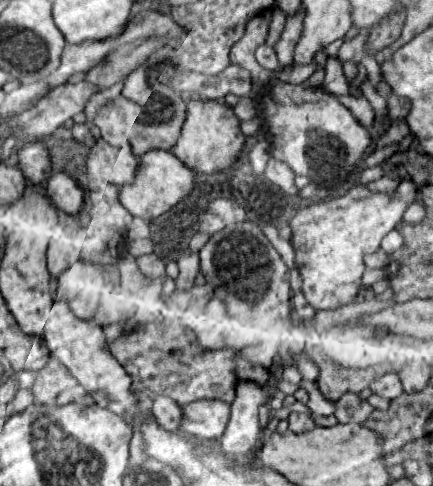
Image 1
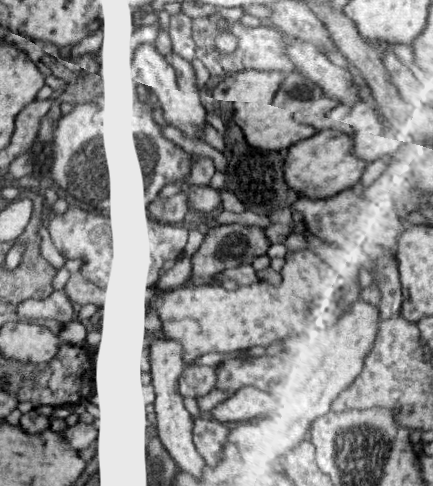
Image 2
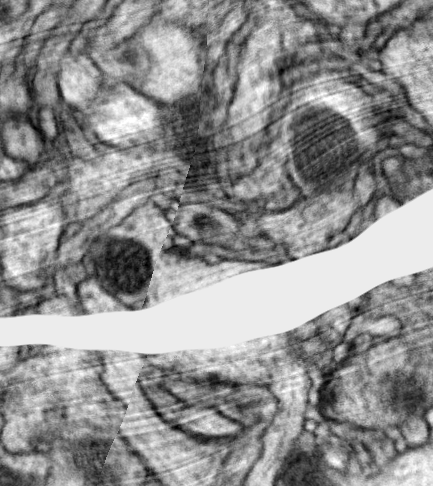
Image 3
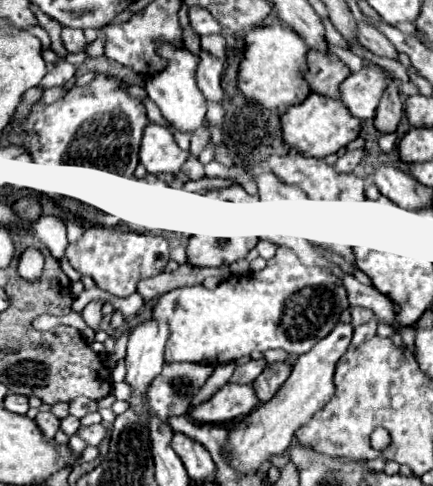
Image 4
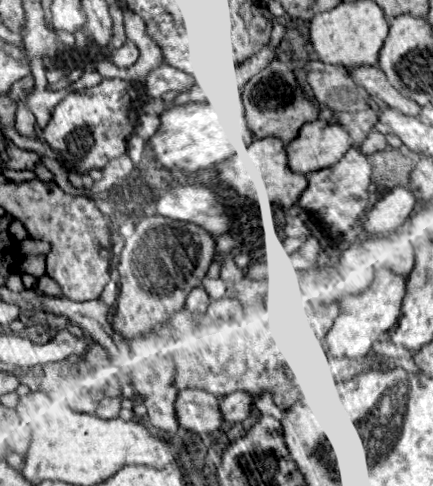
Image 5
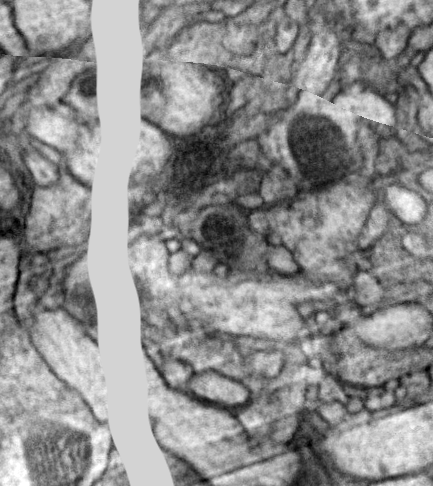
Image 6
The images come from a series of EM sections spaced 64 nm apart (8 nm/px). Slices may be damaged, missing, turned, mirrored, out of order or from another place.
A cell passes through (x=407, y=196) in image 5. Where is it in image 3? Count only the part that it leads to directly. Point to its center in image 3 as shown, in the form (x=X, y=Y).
(x=19, y=139)

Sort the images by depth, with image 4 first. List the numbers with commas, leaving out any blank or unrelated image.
4, 3, 2, 6, 1, 5

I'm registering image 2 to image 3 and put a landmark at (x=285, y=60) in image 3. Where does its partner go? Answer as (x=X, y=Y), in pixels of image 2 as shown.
(x=158, y=98)

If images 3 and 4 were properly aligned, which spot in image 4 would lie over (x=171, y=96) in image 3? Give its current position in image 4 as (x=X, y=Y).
(x=265, y=105)

